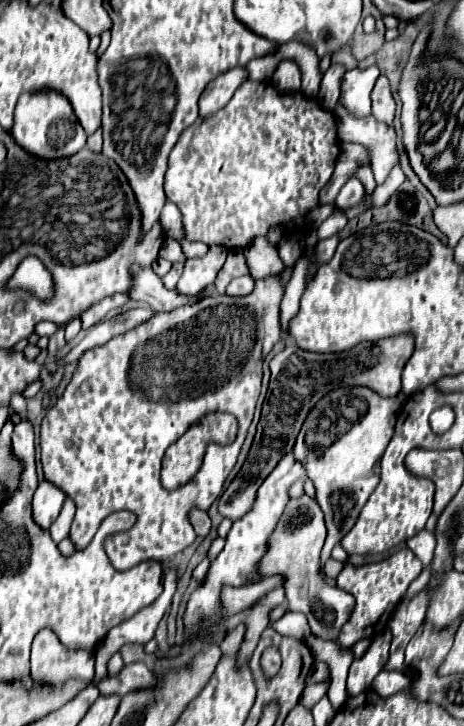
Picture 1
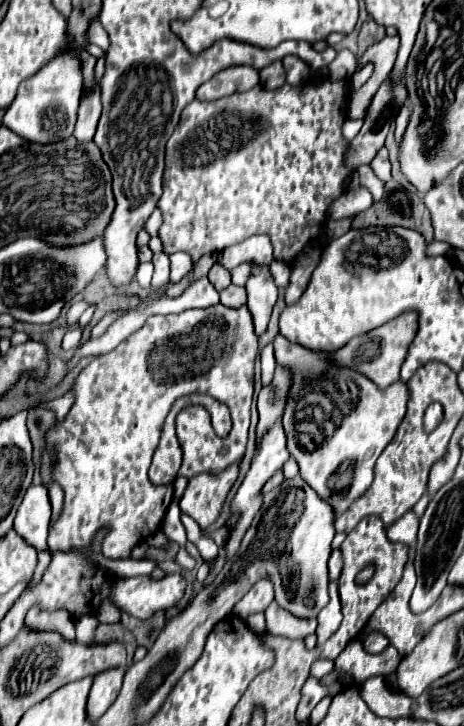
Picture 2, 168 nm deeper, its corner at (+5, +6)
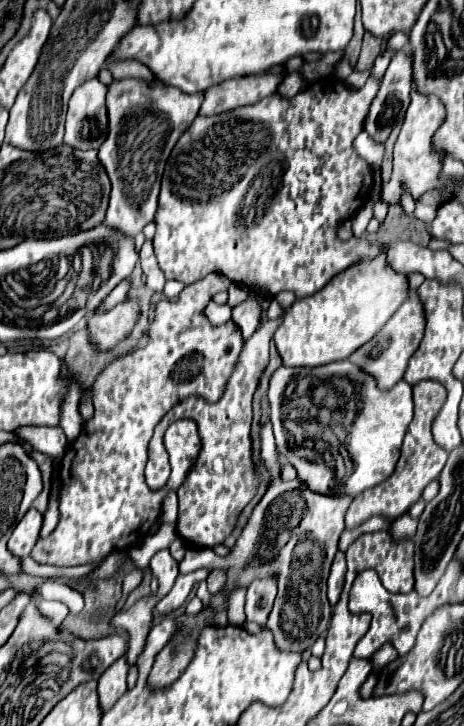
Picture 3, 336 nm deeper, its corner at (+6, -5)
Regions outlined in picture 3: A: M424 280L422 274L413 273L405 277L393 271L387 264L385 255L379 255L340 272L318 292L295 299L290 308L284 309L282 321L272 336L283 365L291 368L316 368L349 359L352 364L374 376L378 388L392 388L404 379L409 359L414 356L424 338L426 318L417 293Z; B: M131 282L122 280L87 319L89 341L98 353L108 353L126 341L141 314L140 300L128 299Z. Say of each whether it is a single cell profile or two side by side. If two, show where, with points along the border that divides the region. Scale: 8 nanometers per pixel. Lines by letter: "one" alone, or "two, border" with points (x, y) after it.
A: two, border (407, 277), (406, 294), (397, 309), (349, 358)
B: two, border (127, 299), (116, 303), (104, 311), (95, 312)

